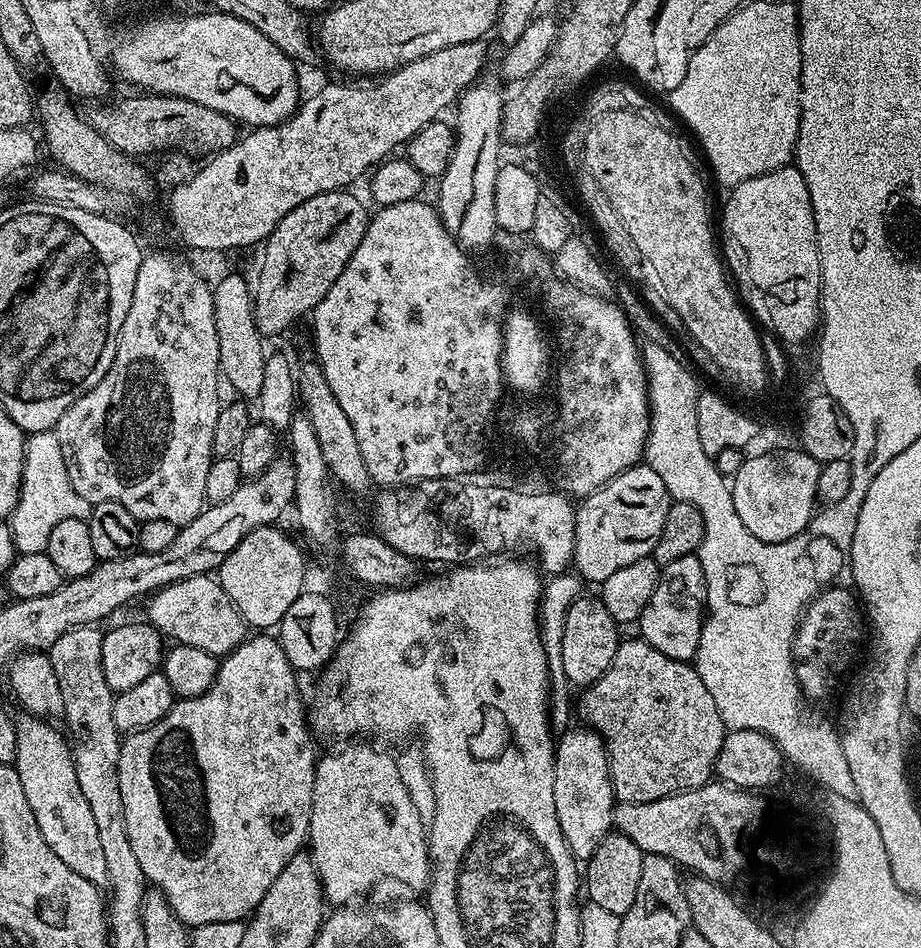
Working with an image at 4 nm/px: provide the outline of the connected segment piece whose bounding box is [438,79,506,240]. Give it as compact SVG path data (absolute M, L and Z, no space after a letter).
M481 79L472 87L464 89L460 93L460 99L454 105L456 145L443 176L439 177L438 180L438 184L440 184L440 204L438 203L440 221L443 222L448 233L456 240L460 237L460 234L454 228L450 229L450 226L456 226L460 216L466 214L466 208L470 208L466 202L468 202L470 192L472 192L474 162L480 160L480 156L482 156L486 136L492 136L494 132L501 132L500 127L504 121L506 96L500 93L500 88L494 81L483 80Z

